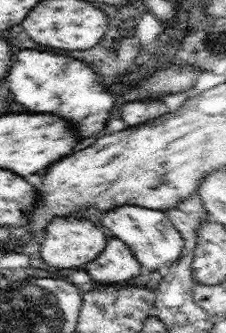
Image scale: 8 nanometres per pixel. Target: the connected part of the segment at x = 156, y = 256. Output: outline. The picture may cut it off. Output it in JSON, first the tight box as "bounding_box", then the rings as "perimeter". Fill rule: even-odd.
{"bounding_box":[101,204,183,272],"perimeter":[[[133,204],[119,206],[101,214],[103,226],[111,232],[109,236],[117,236],[125,245],[129,246],[141,269],[145,272],[157,271],[163,264],[171,265],[179,260],[183,253],[183,237],[169,217],[161,210],[151,210]]]}

